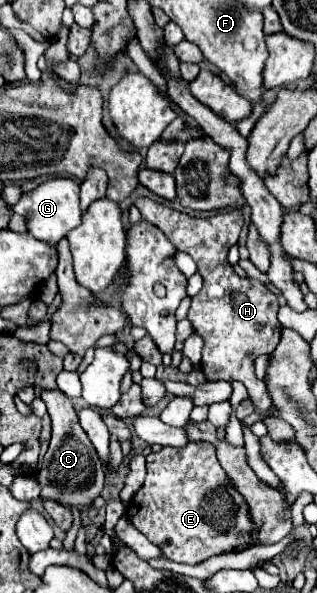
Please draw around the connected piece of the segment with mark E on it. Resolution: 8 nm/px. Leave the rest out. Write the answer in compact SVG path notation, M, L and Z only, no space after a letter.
M207 441L187 443L185 447L165 447L159 453L147 455L147 477L143 487L135 493L129 503L127 519L161 551L167 559L177 563L201 563L207 557L233 551L247 539L251 521L247 515L245 499L235 491L233 483L225 475L223 467L215 457L215 447Z

